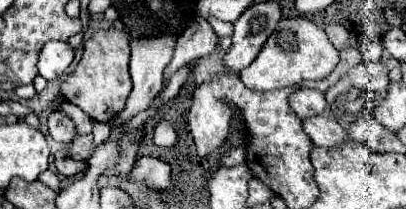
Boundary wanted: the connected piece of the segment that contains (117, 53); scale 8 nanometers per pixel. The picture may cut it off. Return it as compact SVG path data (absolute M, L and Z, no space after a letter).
M98 30L84 44L84 56L78 62L76 70L70 72L60 84L64 98L80 106L92 120L110 122L114 114L124 108L124 102L132 90L132 80L128 74L130 62L130 36L122 30Z

